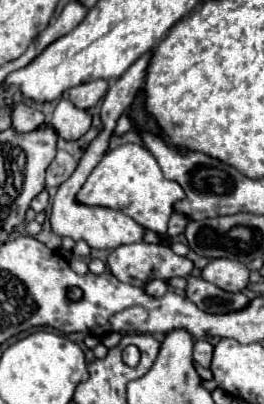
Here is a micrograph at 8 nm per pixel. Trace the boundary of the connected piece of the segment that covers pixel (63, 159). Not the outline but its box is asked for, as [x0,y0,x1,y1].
[45,126,101,187]

